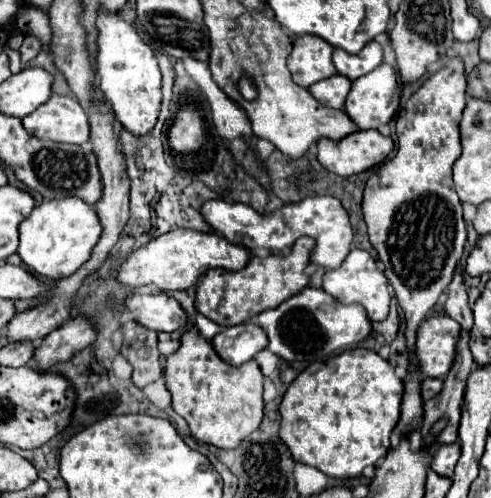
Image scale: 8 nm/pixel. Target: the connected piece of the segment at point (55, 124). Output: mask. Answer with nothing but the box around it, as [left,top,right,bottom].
[22,94,90,144]

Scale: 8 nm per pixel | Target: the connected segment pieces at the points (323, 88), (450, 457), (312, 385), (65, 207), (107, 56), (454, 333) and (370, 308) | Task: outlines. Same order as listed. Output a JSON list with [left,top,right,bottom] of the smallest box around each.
[[308,74,352,110],[430,444,460,478],[280,348,404,478],[16,198,102,278],[98,14,160,136],[416,316,460,378],[322,248,392,322]]

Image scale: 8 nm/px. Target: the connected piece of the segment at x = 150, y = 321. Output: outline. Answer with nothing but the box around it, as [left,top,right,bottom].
[122,294,188,332]

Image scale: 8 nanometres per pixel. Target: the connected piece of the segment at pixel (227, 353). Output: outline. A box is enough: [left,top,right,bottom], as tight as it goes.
[212,322,268,366]

